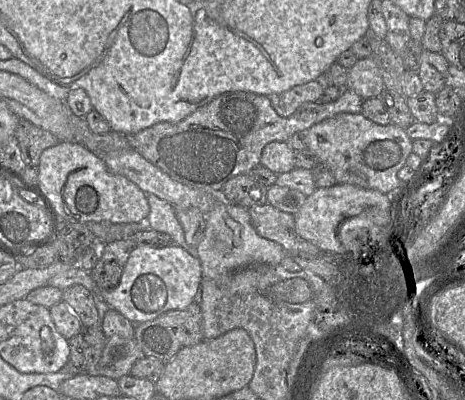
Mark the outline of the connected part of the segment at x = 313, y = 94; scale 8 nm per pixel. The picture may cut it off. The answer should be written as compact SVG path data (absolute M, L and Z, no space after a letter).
M325 72L308 83L297 85L290 90L279 94L272 94L268 97L278 115L281 117L289 117L302 104L320 101L328 85L329 80Z

